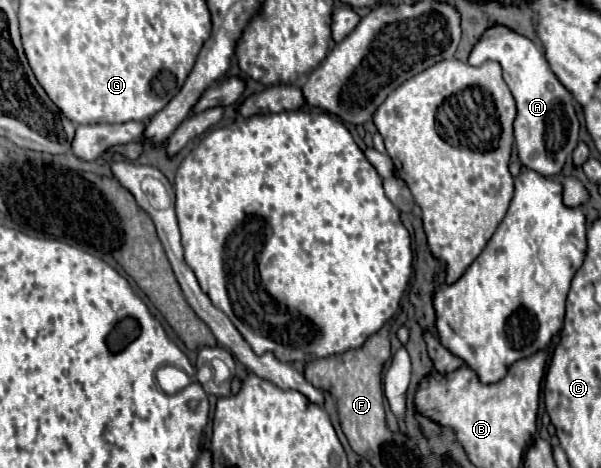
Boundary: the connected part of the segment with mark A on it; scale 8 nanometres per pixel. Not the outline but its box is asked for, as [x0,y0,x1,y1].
[469,25,579,177]

